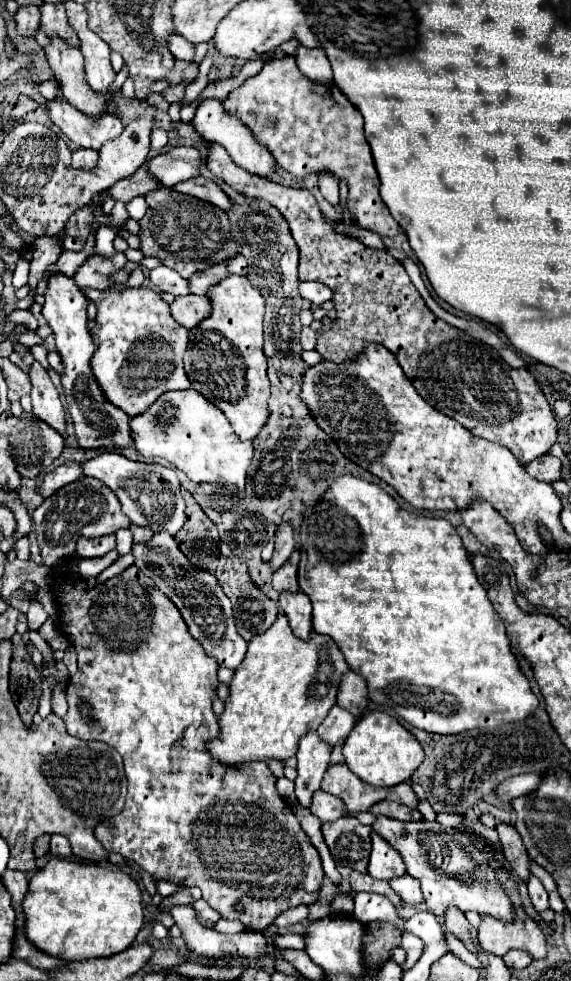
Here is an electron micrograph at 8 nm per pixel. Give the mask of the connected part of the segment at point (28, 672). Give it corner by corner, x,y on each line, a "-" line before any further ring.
20,634
12,638
12,662
10,662
10,694
18,708
18,714
26,726
32,724
32,716
38,712
40,698
40,676
26,652

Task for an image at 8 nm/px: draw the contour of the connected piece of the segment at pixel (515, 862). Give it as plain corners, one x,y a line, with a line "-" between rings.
500,824
496,830
500,834
502,852
508,860
508,864
514,868
514,872
518,874
518,878
522,882
528,882
528,878
530,878
530,858
528,858
524,844
522,844
520,834
516,832
514,826
508,826
508,824

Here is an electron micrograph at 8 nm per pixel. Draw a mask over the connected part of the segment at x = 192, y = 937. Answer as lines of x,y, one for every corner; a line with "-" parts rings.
170,906
170,914
182,930
192,956
250,956
252,960
258,960
266,952
266,938
258,932
220,934
202,926
192,906

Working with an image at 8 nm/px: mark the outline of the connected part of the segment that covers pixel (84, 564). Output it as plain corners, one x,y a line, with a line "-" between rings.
110,550
108,554
100,556
100,558
82,558
82,560
76,560
76,568
78,572
84,576
84,578
94,578
98,576
102,570
106,570
114,560
118,558
118,552
116,550

